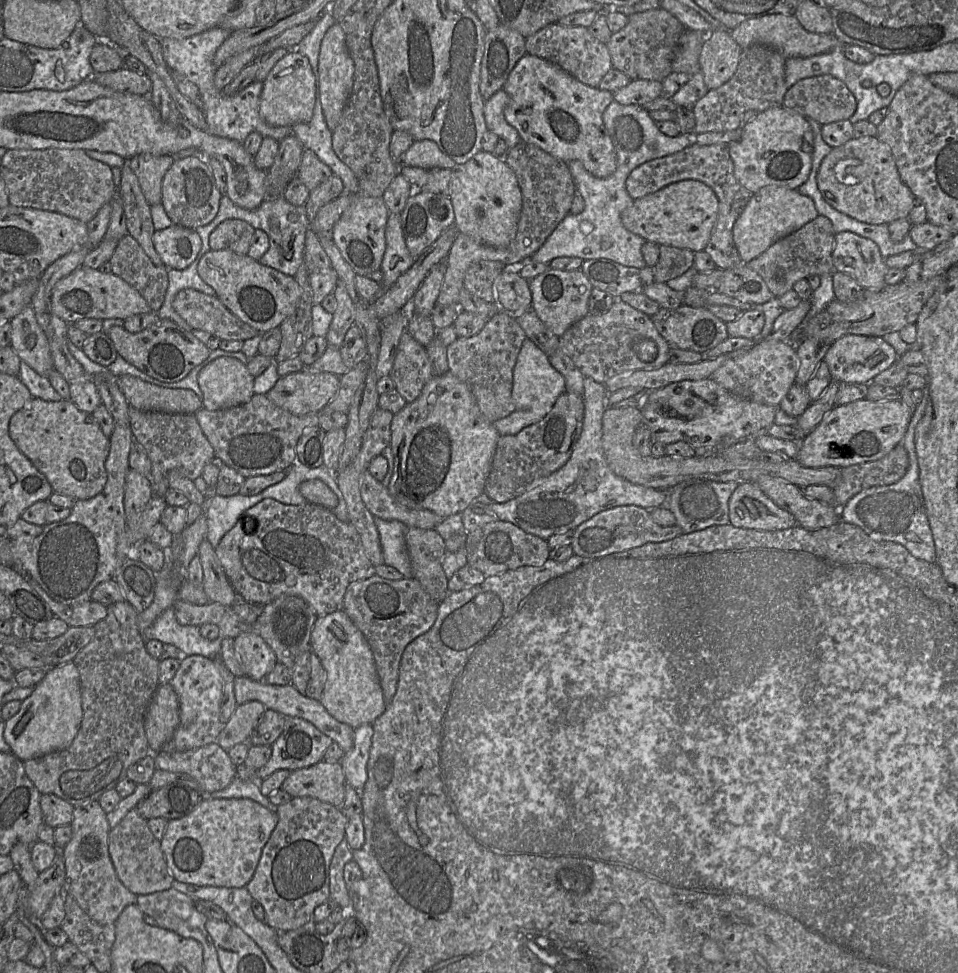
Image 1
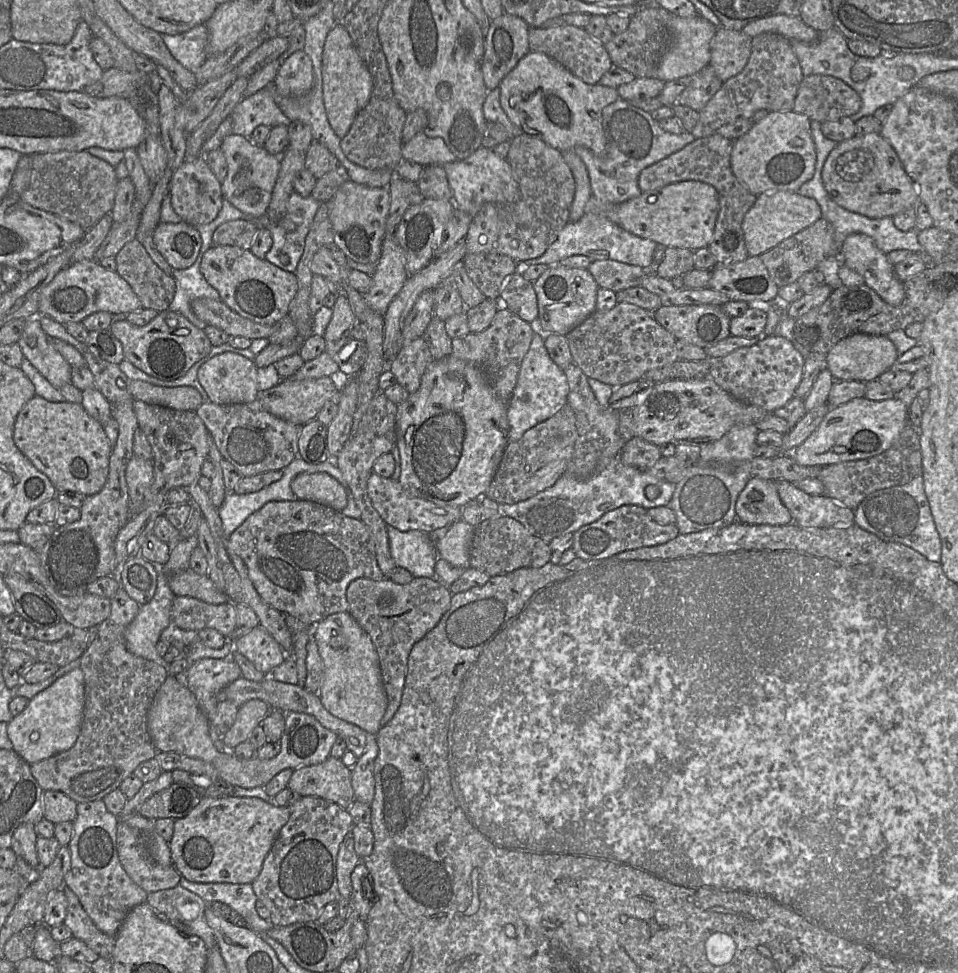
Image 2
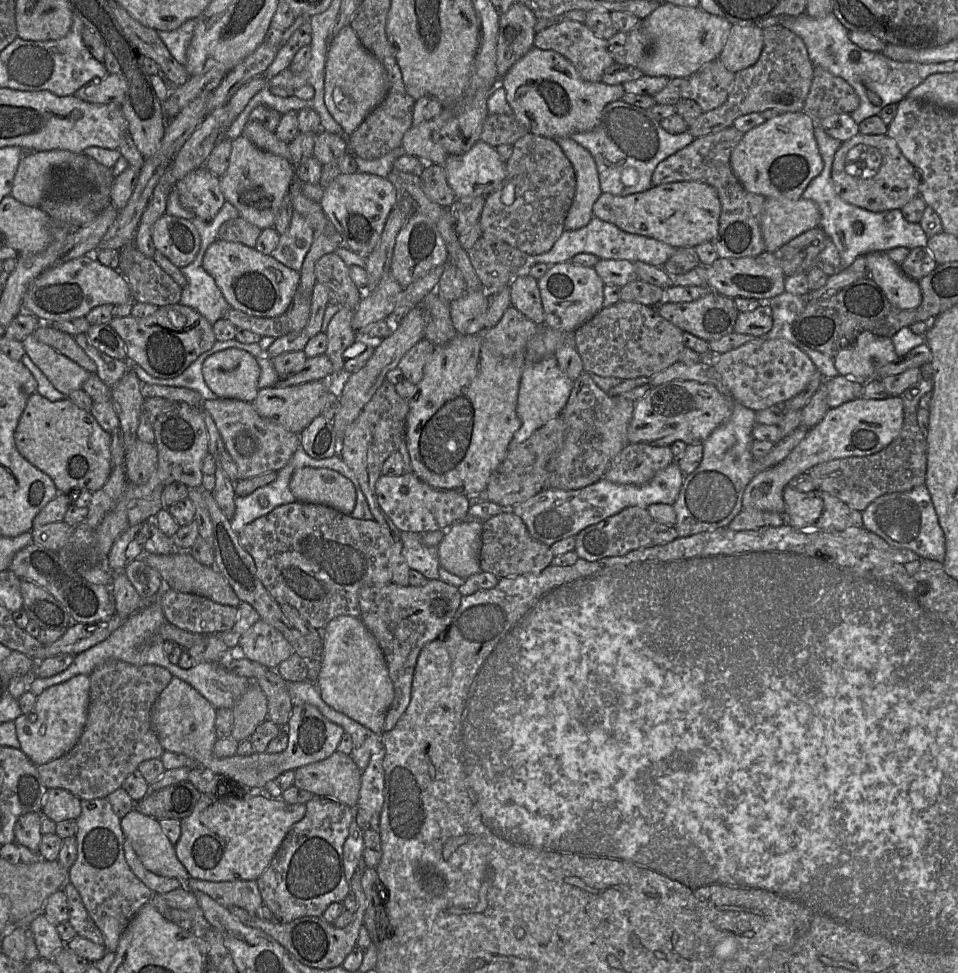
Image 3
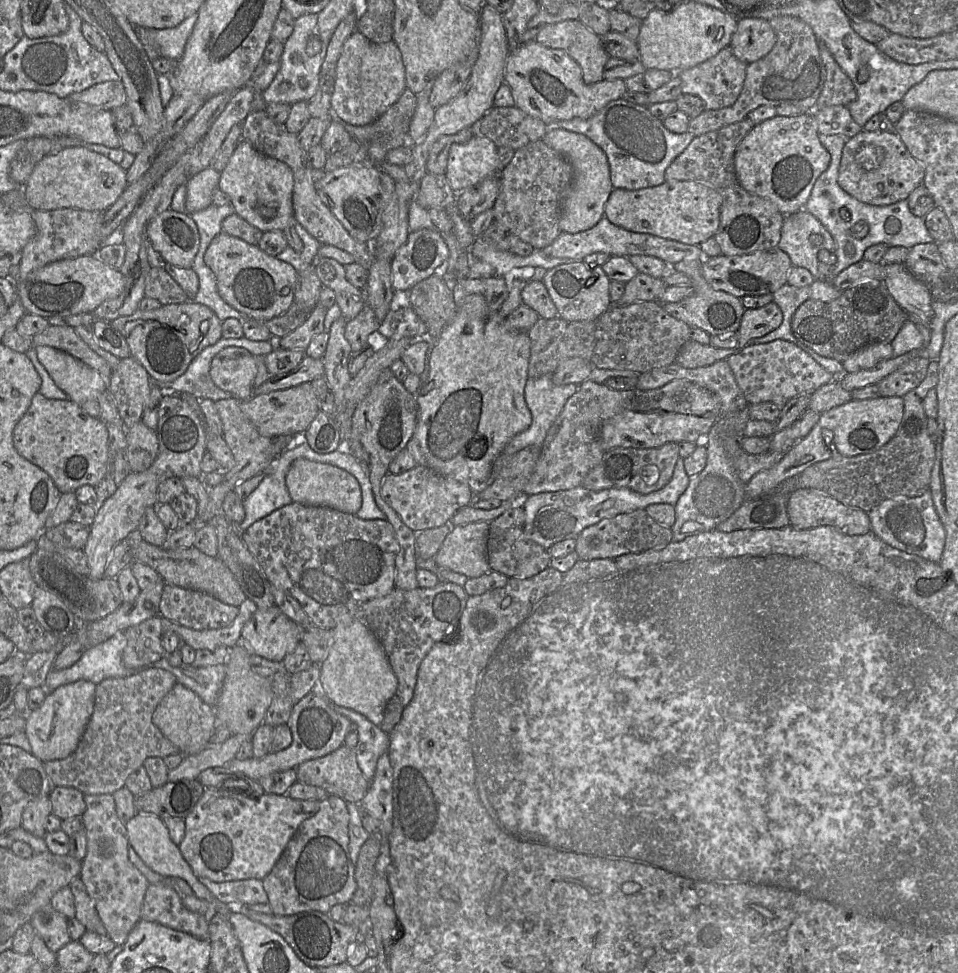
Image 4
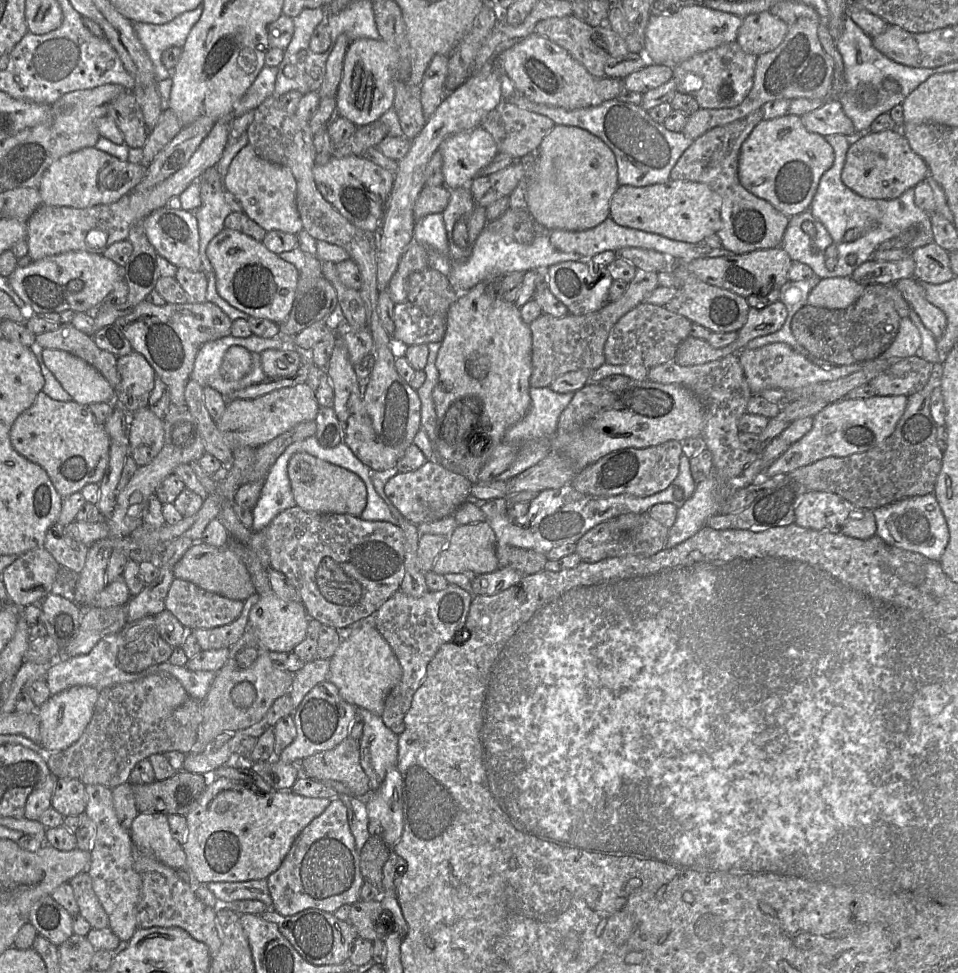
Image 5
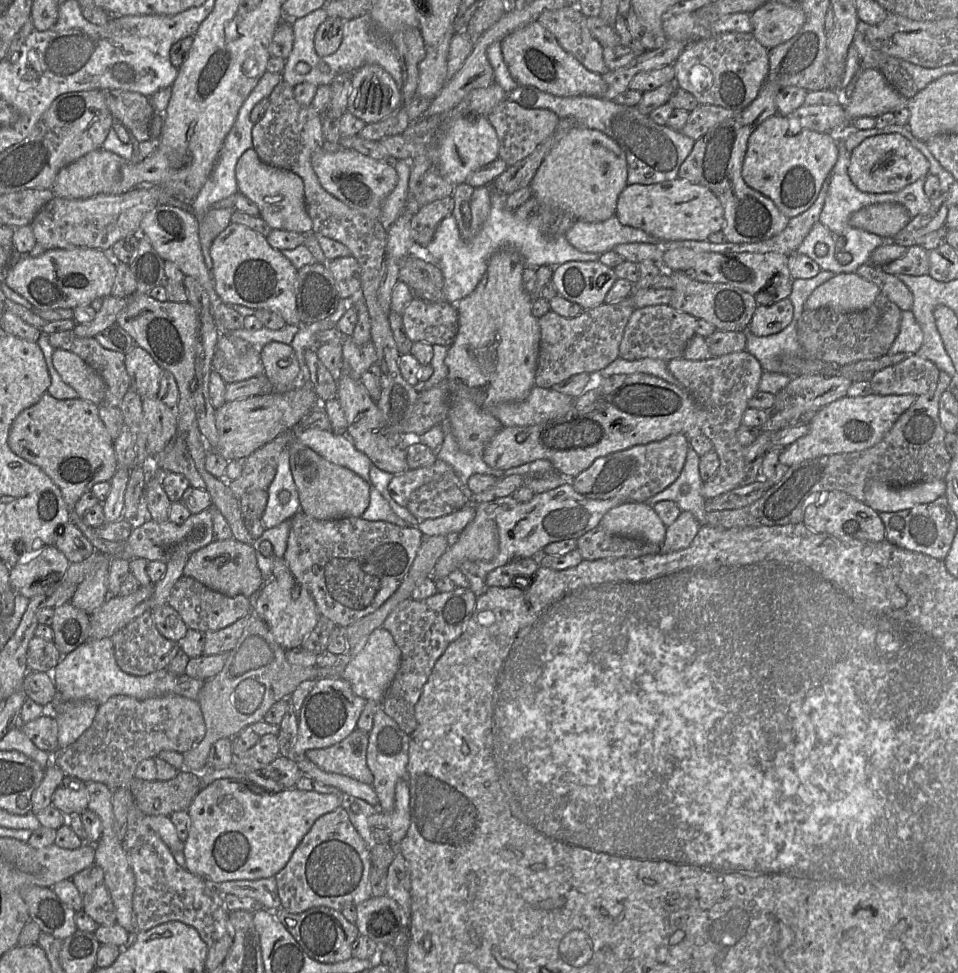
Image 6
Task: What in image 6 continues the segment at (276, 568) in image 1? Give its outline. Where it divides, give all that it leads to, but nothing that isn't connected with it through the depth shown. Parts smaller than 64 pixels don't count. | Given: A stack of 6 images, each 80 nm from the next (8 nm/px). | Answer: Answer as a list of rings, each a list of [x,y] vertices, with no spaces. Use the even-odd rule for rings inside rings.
[[[299,510],[299,512],[290,519],[290,522],[291,528],[283,558],[286,561],[297,586],[307,590],[314,599],[320,616],[330,619],[340,628],[346,628],[350,624],[377,610],[398,589],[405,576],[408,574],[422,541],[425,538],[417,527],[404,528],[385,521],[368,521],[361,517],[320,521],[307,516]]]

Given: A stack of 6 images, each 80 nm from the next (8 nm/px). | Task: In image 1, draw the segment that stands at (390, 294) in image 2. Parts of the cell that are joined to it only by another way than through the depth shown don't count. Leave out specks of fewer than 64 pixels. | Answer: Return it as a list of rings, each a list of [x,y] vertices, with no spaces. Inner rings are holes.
[[[389,213],[385,237],[386,250],[380,268],[383,273],[383,279],[380,284],[382,292],[391,287],[415,261],[407,248],[403,236],[400,214]]]

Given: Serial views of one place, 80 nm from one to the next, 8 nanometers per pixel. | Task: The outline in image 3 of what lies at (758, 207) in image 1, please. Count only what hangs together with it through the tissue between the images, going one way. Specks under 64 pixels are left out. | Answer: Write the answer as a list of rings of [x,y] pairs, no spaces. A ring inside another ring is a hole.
[[[766,198],[760,218],[765,252],[775,252],[796,236],[820,226],[821,214],[811,200]]]

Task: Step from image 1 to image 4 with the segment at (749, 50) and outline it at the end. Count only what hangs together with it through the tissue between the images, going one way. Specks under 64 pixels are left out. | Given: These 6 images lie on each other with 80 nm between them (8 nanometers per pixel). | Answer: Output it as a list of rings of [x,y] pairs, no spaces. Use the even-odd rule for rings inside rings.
[[[787,15],[773,17],[769,22],[776,35],[776,43],[766,56],[748,64],[743,88],[735,103],[721,109],[704,110],[690,119],[687,130],[690,134],[697,137],[739,122],[749,112],[764,105],[778,107],[789,104],[814,110],[825,82],[826,70],[812,28],[801,19]]]

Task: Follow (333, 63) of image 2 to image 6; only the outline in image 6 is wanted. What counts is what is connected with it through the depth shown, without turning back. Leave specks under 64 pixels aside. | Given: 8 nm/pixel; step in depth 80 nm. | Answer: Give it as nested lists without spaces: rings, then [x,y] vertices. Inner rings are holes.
[[[365,64],[352,73],[346,110],[366,124],[376,123],[392,113],[401,98],[401,90],[384,68]]]

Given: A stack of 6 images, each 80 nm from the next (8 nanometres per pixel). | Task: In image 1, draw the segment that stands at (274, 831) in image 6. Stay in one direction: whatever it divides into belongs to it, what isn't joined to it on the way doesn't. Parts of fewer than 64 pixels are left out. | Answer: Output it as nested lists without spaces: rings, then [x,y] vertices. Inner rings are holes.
[[[248,798],[203,799],[188,815],[168,821],[160,840],[175,880],[197,886],[245,887],[278,822],[278,814]]]

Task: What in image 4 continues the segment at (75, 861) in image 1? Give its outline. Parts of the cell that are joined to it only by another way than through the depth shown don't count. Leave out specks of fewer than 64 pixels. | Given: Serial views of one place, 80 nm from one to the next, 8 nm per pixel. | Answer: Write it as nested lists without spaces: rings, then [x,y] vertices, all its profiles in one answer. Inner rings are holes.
[[[112,794],[84,795],[85,811],[80,817],[87,837],[87,852],[81,861],[79,877],[101,918],[107,935],[116,945],[123,945],[141,920],[141,908],[149,882],[128,857],[128,835],[117,816]]]

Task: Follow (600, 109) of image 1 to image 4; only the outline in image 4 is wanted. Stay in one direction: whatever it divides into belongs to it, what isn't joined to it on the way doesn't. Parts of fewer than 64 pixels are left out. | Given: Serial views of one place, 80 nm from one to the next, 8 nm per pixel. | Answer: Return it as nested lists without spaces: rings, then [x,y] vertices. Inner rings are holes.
[[[533,40],[510,52],[503,81],[511,88],[515,106],[541,119],[546,125],[573,118],[589,118],[626,91],[624,80],[603,79],[586,84],[579,64],[566,52],[546,47]]]

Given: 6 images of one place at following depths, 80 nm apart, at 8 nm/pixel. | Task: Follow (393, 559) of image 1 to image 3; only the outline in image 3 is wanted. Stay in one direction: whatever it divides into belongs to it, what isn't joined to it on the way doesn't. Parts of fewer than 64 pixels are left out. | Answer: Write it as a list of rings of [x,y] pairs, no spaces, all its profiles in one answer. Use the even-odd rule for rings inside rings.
[[[401,531],[402,555],[411,569],[419,571],[427,579],[439,579],[438,547],[426,546],[422,534]]]

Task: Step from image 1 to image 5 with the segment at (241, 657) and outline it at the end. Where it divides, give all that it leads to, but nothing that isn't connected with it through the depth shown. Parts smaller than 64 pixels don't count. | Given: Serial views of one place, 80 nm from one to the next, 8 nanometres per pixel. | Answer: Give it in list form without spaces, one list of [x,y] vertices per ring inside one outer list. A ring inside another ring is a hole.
[[[271,592],[260,596],[252,607],[249,614],[248,629],[270,652],[292,652],[307,636],[310,620],[302,601],[285,601]]]

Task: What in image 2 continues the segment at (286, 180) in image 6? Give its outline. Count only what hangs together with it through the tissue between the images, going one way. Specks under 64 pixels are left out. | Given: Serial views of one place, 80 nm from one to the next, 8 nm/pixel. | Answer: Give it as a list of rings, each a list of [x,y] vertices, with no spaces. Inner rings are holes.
[[[235,134],[226,135],[219,148],[224,153],[227,163],[227,175],[221,183],[224,198],[247,215],[254,218],[264,216],[280,171],[280,156],[272,155],[249,138]]]

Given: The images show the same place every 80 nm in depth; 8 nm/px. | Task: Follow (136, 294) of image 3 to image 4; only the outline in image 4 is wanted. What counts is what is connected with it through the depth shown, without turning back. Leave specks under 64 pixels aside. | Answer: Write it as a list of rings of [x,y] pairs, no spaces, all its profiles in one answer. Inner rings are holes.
[[[151,267],[146,278],[145,297],[157,299],[162,305],[188,301],[179,284],[163,268]]]

